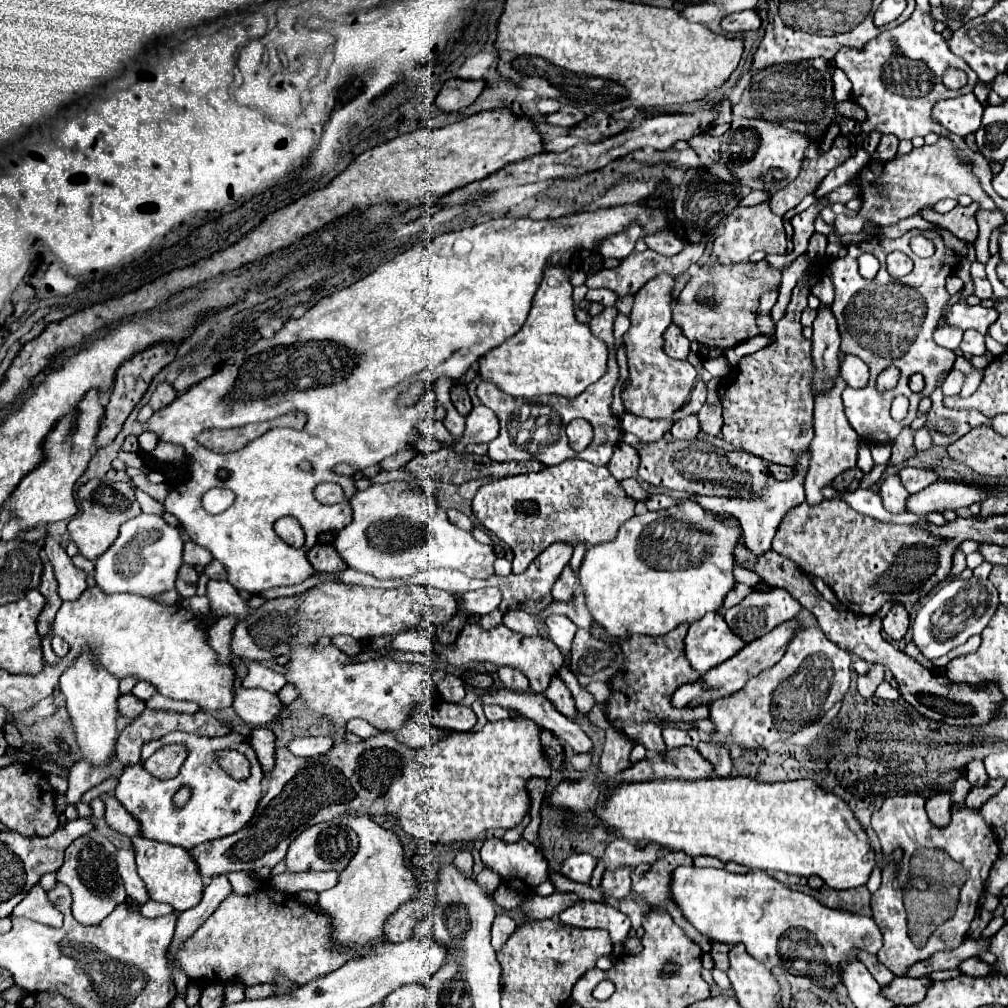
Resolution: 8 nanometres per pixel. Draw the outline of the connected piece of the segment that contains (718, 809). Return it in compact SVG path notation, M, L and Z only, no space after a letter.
M587 774L585 778L579 780L563 780L559 784L555 784L553 792L549 796L543 798L543 804L549 806L551 810L555 810L559 816L567 816L569 818L557 818L559 826L565 826L567 830L571 828L583 828L583 830L593 830L593 828L601 828L605 830L607 836L611 838L623 838L623 840L633 840L633 842L647 842L647 844L657 844L665 850L681 850L685 854L689 854L691 858L697 856L713 856L719 858L721 862L737 862L743 864L751 870L781 870L785 874L797 874L797 876L811 876L817 874L823 878L823 882L835 890L847 890L847 888L857 888L867 884L871 868L875 866L875 854L871 848L871 842L865 834L865 830L859 826L859 822L855 820L853 812L849 810L849 806L837 798L831 792L823 792L815 782L811 780L793 780L793 782L775 782L775 784L763 784L757 782L753 778L707 778L701 780L681 780L681 778L671 778L671 780L647 780L647 782L623 782L623 784L615 784L615 786L607 786L603 788L605 782L599 782L599 778L595 774Z

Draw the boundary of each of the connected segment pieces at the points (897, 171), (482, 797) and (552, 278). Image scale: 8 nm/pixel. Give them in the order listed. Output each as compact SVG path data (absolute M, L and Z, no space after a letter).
M939 138L931 146L925 144L921 148L913 148L911 154L889 162L871 162L859 172L855 184L859 186L863 208L855 218L837 216L839 234L859 234L867 218L879 226L895 224L901 218L917 214L923 206L933 206L945 198L957 200L961 194L971 196L971 200L981 204L983 210L995 208L995 202L989 194L985 194L981 182L977 182L977 176L969 170L969 164L961 162L957 146L953 146L953 142L949 142L947 138Z
M507 718L499 722L487 722L475 732L447 732L437 744L417 750L401 744L393 732L379 732L363 742L337 742L333 750L315 758L297 758L287 746L277 748L277 764L269 774L269 784L263 800L259 802L255 816L237 834L203 842L191 850L199 874L209 880L219 874L229 874L237 870L257 872L263 866L275 866L285 858L289 844L305 830L309 824L329 822L345 812L369 814L369 816L395 816L401 828L429 844L455 844L473 842L487 830L495 828L515 828L529 808L529 794L525 792L525 782L533 776L549 778L551 766L541 754L539 726L525 718Z
M561 264L547 266L527 322L515 336L479 360L479 378L493 382L511 396L523 398L543 394L575 398L589 384L597 382L607 368L607 346L591 334L587 324L575 320L571 294L569 270Z

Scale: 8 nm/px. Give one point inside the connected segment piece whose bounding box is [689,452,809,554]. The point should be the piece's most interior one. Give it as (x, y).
(760, 516)

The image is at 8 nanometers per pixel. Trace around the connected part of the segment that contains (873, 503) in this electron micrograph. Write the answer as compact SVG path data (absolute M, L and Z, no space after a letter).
M827 486L823 490L823 496L825 498L841 498L849 506L853 506L853 510L857 510L859 514L871 516L871 518L881 520L881 522L891 522L891 524L923 524L925 522L923 516L913 516L909 512L905 512L905 514L889 514L883 508L881 498L873 490L861 490L861 488L857 488L853 492L845 492L843 496L837 496L837 492L831 486Z

